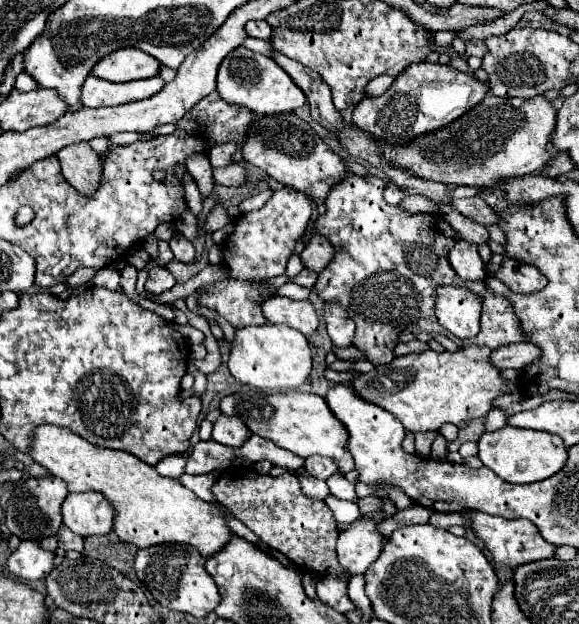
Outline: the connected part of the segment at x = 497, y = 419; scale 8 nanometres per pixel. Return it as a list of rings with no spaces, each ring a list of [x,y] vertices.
[[[499,408],[489,410],[489,414],[487,414],[487,418],[485,418],[485,430],[487,430],[487,432],[495,432],[495,430],[501,428],[503,424],[507,424],[505,412],[499,410]]]

